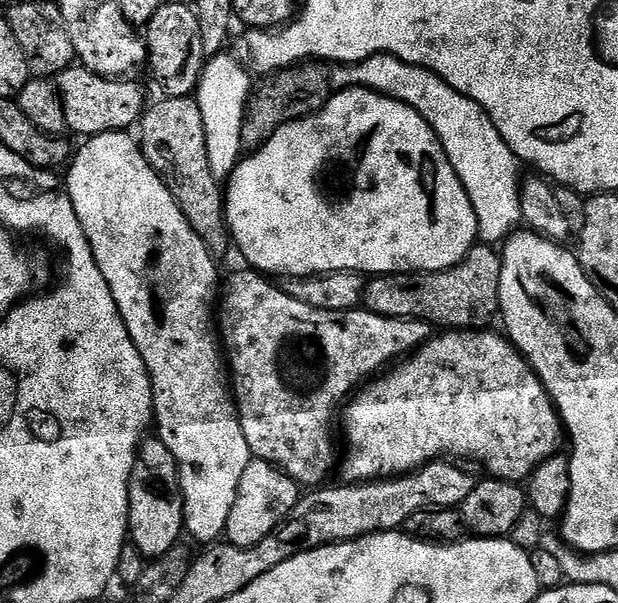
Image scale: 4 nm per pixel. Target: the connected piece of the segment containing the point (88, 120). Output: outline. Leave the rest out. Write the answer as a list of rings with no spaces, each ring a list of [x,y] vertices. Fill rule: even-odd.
[[[73,66],[55,77],[54,87],[60,95],[62,110],[66,116],[66,129],[77,132],[80,138],[97,136],[103,132],[123,132],[131,129],[146,111],[144,96],[136,84],[124,84],[120,78],[97,76],[89,68]]]

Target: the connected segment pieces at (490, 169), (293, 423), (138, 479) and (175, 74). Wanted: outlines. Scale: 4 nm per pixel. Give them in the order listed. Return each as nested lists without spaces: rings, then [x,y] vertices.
[[[371,56],[357,64],[341,64],[333,67],[331,73],[333,89],[368,88],[372,92],[394,98],[398,102],[418,110],[418,114],[422,114],[422,118],[432,127],[434,134],[440,140],[450,166],[454,166],[456,177],[462,182],[462,186],[470,198],[470,206],[474,206],[474,214],[478,218],[476,235],[483,243],[489,246],[499,245],[517,231],[518,225],[521,223],[521,165],[510,150],[510,146],[506,146],[502,134],[498,134],[494,122],[490,122],[490,118],[482,110],[482,106],[478,106],[478,102],[474,102],[469,96],[458,94],[458,90],[451,88],[445,80],[438,78],[430,70],[402,62],[397,56]]]
[[[255,270],[236,272],[228,281],[223,281],[222,295],[218,300],[218,332],[226,349],[226,364],[230,369],[230,388],[234,393],[236,411],[240,413],[242,434],[246,438],[246,446],[250,446],[253,457],[275,464],[284,473],[301,486],[320,486],[338,464],[338,444],[332,441],[332,419],[337,419],[338,409],[363,385],[377,374],[383,373],[393,362],[407,357],[409,353],[425,344],[430,339],[429,325],[423,320],[399,320],[389,316],[380,316],[377,312],[353,310],[350,312],[323,312],[314,306],[306,306],[306,302],[298,302],[284,293],[283,287],[276,288],[261,273]]]
[[[158,438],[141,440],[136,465],[128,483],[128,535],[130,543],[146,558],[165,556],[185,535],[184,496],[180,492],[180,470],[170,450]]]
[[[166,2],[150,18],[143,29],[144,47],[148,49],[147,67],[152,67],[152,76],[164,87],[163,95],[192,96],[200,84],[206,57],[202,50],[202,34],[198,30],[198,18],[191,7]]]

